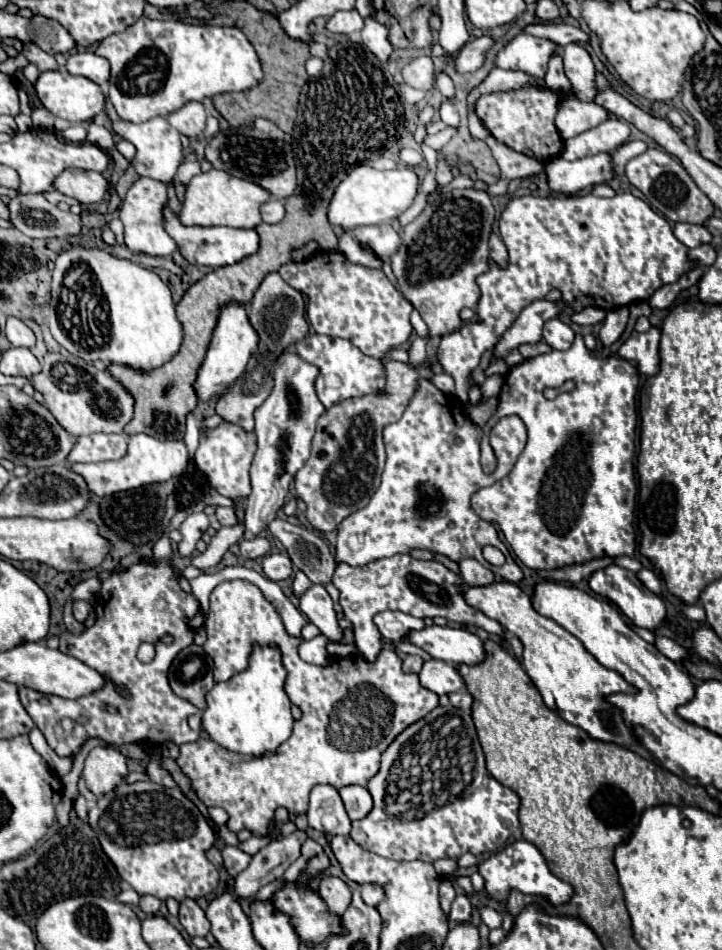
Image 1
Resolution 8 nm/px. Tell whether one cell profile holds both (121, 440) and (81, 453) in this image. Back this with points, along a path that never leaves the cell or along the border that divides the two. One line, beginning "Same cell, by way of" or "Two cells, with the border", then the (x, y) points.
Same cell, by way of (91, 458)

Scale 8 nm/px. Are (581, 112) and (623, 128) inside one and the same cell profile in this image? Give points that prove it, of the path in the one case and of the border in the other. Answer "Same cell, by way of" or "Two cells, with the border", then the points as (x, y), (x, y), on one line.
Two cells, with the border (564, 141), (589, 131), (593, 127), (597, 127), (598, 124), (608, 119), (609, 115)

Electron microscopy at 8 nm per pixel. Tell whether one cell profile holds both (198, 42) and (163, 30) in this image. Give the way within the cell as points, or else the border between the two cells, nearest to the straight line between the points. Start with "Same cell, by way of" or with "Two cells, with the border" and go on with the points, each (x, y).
Same cell, by way of (182, 43), (168, 36)

